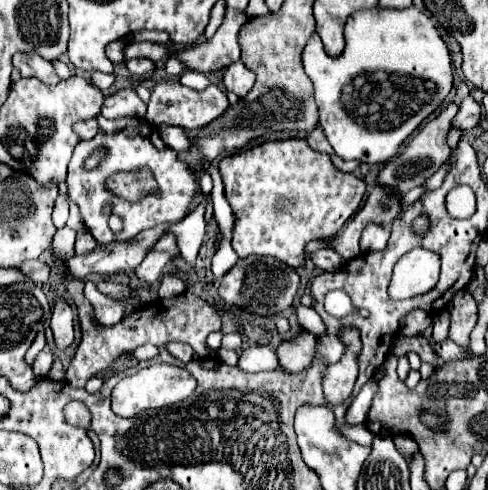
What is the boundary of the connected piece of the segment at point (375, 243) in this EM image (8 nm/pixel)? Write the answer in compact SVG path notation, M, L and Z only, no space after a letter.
M367 226L361 238L361 254L369 254L369 252L381 252L387 248L387 240L389 240L389 232L377 226Z

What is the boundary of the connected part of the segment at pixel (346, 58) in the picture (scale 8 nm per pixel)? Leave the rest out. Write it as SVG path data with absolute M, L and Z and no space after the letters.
M377 6L355 12L345 24L345 50L339 56L329 56L321 38L313 34L303 48L303 66L315 88L319 126L335 154L343 160L359 160L365 164L385 164L391 160L403 140L447 98L453 86L449 50L431 18L415 6L405 10Z

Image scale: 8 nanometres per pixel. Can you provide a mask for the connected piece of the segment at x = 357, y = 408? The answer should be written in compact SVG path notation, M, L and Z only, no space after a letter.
M367 382L361 388L361 392L353 398L353 402L351 402L349 410L347 410L347 416L345 416L347 424L363 424L367 420L367 410L371 406L371 400L373 400L375 392L377 392L375 382Z

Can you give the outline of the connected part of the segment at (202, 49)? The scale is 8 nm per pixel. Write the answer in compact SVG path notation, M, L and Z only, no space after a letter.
M227 8L221 28L215 32L215 36L209 42L193 44L193 46L189 46L189 50L187 48L179 50L177 56L173 56L173 58L183 62L187 68L203 72L203 74L207 74L211 70L217 72L223 66L237 62L239 54L241 54L239 44L237 44L237 32L243 22L247 22L245 12Z

